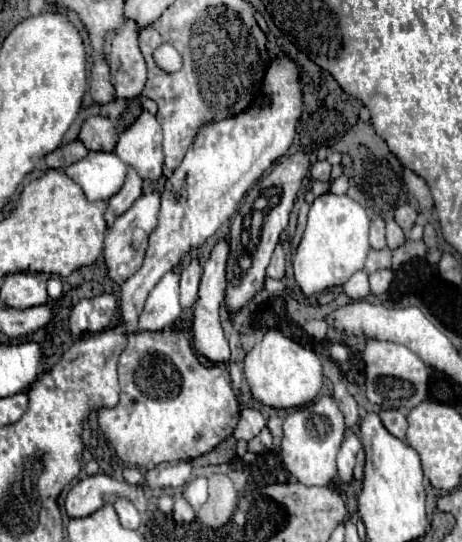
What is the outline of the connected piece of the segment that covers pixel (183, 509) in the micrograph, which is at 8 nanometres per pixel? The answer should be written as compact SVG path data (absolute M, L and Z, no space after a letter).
M179 495L177 499L175 499L175 507L173 507L173 517L175 517L175 521L177 523L191 523L193 519L195 519L195 511L189 507L189 503L185 501L185 497L183 495Z

